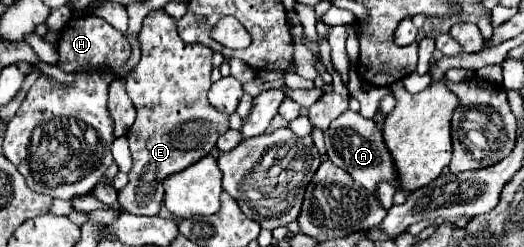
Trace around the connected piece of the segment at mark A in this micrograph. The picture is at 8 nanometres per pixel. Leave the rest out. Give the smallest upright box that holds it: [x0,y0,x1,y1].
[325,110,395,190]

